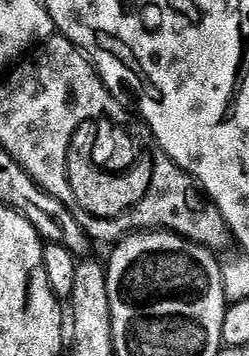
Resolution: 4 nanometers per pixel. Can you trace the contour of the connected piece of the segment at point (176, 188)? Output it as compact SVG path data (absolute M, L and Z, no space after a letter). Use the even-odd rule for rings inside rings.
M165 166L158 168L157 178L151 178L149 192L142 200L139 200L139 206L135 212L131 212L129 216L117 222L105 222L105 224L117 224L117 242L124 240L130 234L144 232L150 228L173 232L193 244L203 245L204 248L220 250L227 247L229 236L231 237L231 225L225 219L220 206L205 193L205 189L198 184L192 174L176 166L167 168ZM193 200L201 200L201 232L197 232L197 236L189 239L189 232L193 232L193 224L189 224L189 220L197 216L197 208L193 208ZM121 224L125 224L125 228L121 228Z

